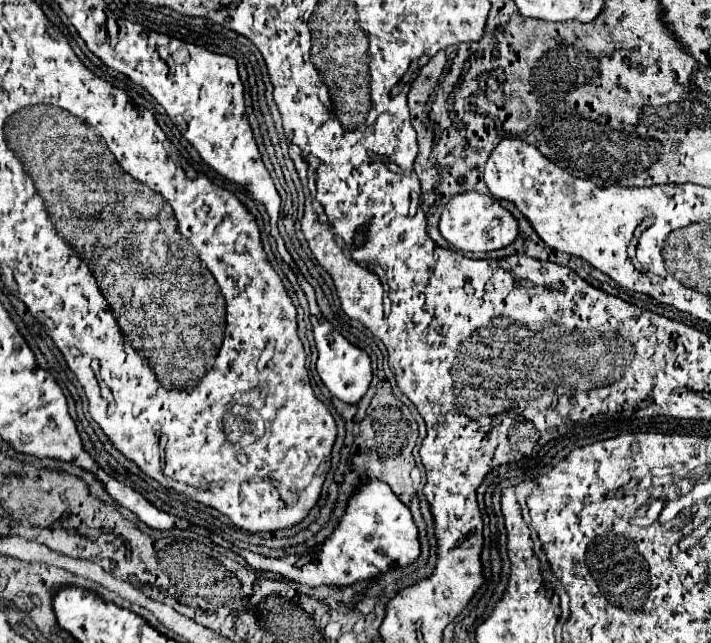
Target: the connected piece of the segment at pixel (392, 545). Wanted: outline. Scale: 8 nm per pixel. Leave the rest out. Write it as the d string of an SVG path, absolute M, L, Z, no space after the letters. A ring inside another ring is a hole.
M366 474L366 480L356 486L354 494L348 498L344 516L340 518L338 526L334 526L332 534L328 536L328 540L324 542L320 552L312 560L306 560L306 562L300 562L298 556L266 558L266 556L250 552L250 550L240 550L240 548L203 527L192 526L190 530L201 536L206 534L215 544L238 552L256 570L278 572L290 580L296 580L296 582L312 586L312 588L322 586L322 584L350 586L358 580L376 578L378 574L384 574L390 568L412 564L420 554L418 528L412 520L410 510L396 498L396 494L390 490L390 486L386 482L378 480L372 474Z

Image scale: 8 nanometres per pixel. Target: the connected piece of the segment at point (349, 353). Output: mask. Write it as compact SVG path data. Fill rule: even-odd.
M325 318L311 319L313 326L314 339L318 350L318 360L316 370L320 380L326 384L332 396L346 404L358 404L360 398L366 394L370 382L372 382L372 368L370 368L370 356L362 350L350 344L344 336L334 332L334 328Z

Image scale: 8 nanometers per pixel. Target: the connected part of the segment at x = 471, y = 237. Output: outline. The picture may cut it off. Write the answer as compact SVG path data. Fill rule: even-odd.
M464 192L452 196L450 202L444 206L440 216L440 234L458 250L464 252L490 252L512 244L518 236L518 222L516 218L500 206L494 196L478 194L478 192Z

